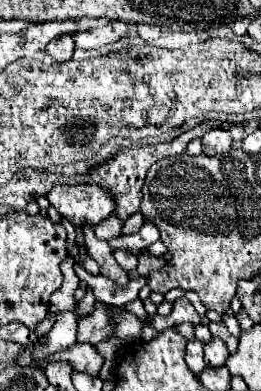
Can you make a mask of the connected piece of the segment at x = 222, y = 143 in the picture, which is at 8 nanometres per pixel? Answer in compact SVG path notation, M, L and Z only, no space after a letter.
M210 128L204 138L202 138L202 148L206 156L214 156L214 154L222 154L228 152L232 148L232 136L228 130L222 128Z

